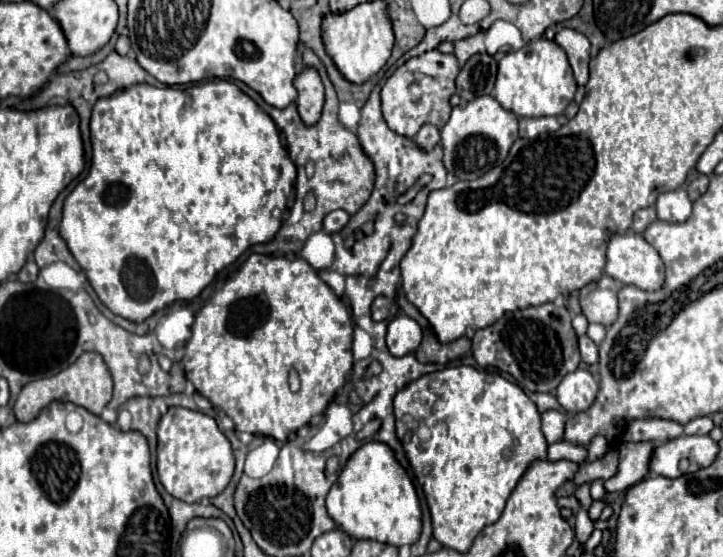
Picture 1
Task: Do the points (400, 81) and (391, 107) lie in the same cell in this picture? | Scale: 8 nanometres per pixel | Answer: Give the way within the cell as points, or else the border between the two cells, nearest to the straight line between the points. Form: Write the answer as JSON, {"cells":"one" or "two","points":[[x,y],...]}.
{"cells":"one","points":[[393,104]]}

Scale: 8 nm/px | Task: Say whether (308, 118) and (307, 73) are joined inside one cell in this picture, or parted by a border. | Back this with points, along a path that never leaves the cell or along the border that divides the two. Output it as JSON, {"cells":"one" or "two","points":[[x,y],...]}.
{"cells":"one","points":[[314,110]]}

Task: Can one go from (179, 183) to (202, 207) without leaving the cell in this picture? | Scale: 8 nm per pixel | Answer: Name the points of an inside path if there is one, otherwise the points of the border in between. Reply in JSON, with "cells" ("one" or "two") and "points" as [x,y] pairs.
{"cells":"one","points":[[184,178]]}

